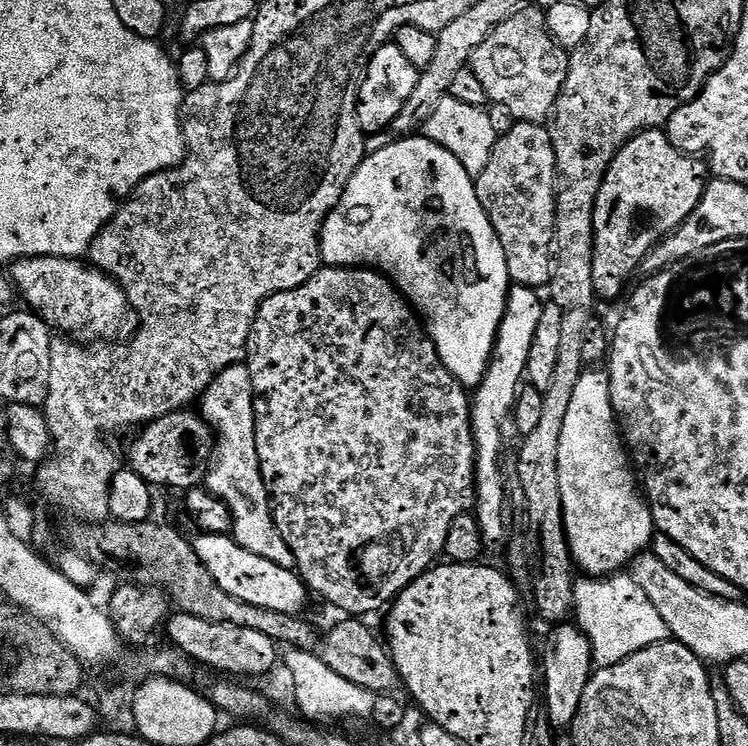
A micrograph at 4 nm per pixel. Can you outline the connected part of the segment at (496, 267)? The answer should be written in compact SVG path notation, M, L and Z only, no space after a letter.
M412 134L407 138L393 139L386 147L379 148L376 152L367 153L364 161L358 166L358 170L350 178L338 206L333 208L331 214L324 219L324 226L320 231L320 259L330 268L362 268L375 270L380 275L387 276L395 284L401 296L418 313L424 327L428 329L428 336L434 342L446 370L450 370L450 374L454 374L454 378L458 383L464 385L465 389L475 390L482 383L487 366L491 362L492 349L496 344L500 323L503 322L510 281L502 242L498 238L486 210L482 210L482 202L478 202L476 181L462 166L462 162L458 162L458 158L454 158L454 154L450 154L450 150L438 146L423 134Z

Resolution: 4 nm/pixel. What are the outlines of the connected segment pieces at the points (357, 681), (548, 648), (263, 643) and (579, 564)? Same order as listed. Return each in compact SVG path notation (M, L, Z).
M340 618L344 620L340 620L337 622L336 625L333 626L332 629L329 630L328 633L323 633L322 639L319 641L318 644L318 655L322 662L326 662L326 666L330 666L330 670L334 670L334 674L342 674L342 678L346 678L346 682L354 682L354 686L362 686L362 690L370 690L374 693L382 693L382 692L396 692L397 689L401 687L400 683L400 675L398 674L398 670L394 666L394 662L392 661L392 656L389 654L385 641L383 639L380 640L378 637L375 636L374 633L371 632L370 629L367 628L365 621L360 618Z
M561 622L551 629L548 641L544 644L544 660L542 656L542 704L548 707L546 719L553 729L571 729L574 718L578 714L578 706L582 706L582 694L586 694L586 686L590 682L594 671L592 647L586 634L572 622Z
M185 612L169 615L166 621L167 628L168 640L177 653L185 657L188 655L190 659L206 664L210 668L217 668L220 674L229 674L234 678L264 676L275 664L278 664L278 656L276 660L278 646L270 638L266 638L266 634L258 634L258 630L206 622L206 618L194 618L194 614Z
M585 370L570 398L570 410L562 426L562 442L558 446L558 482L564 511L564 529L572 562L585 577L603 578L627 569L637 556L651 545L654 535L652 509L638 487L638 476L621 435L615 411L611 406L609 373Z

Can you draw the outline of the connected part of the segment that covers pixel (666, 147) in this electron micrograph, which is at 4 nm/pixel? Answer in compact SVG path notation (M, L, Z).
M650 128L632 136L616 151L616 157L604 172L604 181L598 190L594 206L594 254L592 255L592 277L594 290L601 301L616 300L625 295L624 287L633 283L632 275L641 271L644 259L654 246L665 240L672 231L698 206L708 185L710 169L703 159L680 152L668 140L667 131Z

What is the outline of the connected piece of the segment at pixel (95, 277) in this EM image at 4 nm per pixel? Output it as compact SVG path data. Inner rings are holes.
M30 256L27 260L17 260L11 265L10 275L19 299L25 300L27 307L35 312L49 329L72 338L80 338L83 332L88 332L88 340L100 342L112 338L120 328L124 315L129 315L128 295L112 277L89 266L83 259L66 256Z

